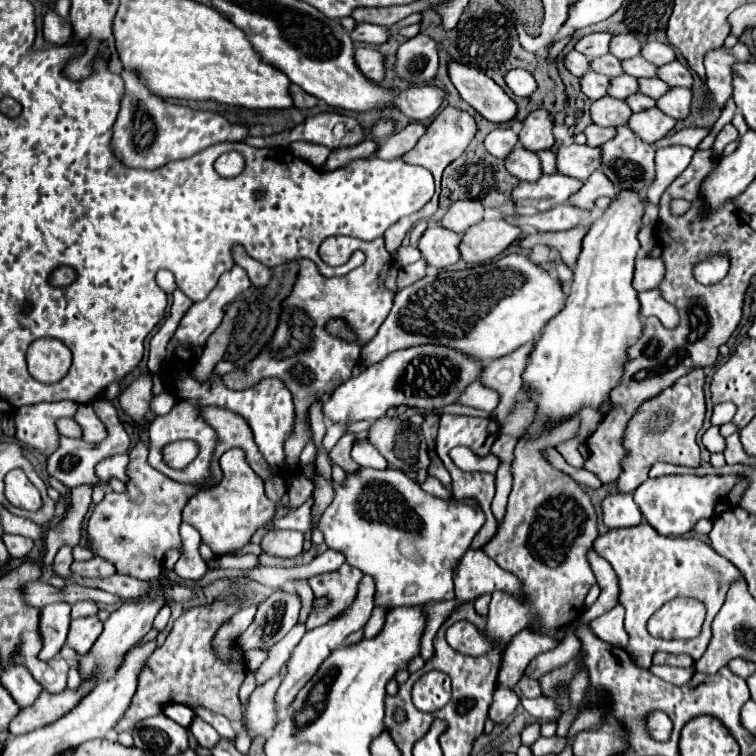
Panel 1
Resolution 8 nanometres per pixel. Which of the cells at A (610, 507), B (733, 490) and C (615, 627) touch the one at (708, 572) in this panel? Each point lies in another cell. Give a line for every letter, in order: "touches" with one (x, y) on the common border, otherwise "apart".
A: touches (627, 526)
B: touches (661, 533)
C: touches (624, 626)

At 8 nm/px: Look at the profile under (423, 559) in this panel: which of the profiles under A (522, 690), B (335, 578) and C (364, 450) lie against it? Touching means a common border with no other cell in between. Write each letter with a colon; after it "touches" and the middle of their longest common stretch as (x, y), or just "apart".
A: apart
B: touches (355, 567)
C: touches (375, 468)

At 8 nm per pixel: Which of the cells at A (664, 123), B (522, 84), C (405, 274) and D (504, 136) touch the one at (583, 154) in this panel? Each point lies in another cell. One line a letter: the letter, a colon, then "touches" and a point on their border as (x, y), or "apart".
A: apart
B: apart
C: apart
D: apart

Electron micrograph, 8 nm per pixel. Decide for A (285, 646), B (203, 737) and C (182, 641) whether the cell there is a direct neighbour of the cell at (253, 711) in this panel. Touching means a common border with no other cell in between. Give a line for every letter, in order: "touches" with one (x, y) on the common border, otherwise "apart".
A: touches (268, 680)
B: apart
C: touches (243, 715)

